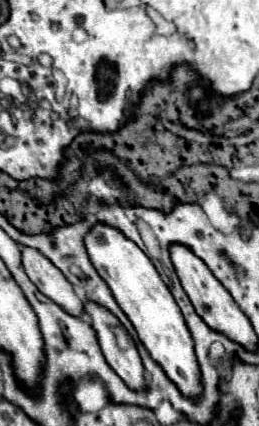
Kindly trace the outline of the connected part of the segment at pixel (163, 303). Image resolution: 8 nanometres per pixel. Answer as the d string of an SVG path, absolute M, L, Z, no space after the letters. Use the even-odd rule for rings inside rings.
M95 223L93 229L85 235L85 249L99 277L111 289L115 301L133 323L141 343L151 353L151 357L161 365L165 375L181 389L183 395L197 397L201 391L201 371L193 351L193 339L181 309L177 307L169 287L159 277L151 259L137 247L137 243L127 239L119 229L105 223ZM99 235L103 235L103 239L99 239Z

